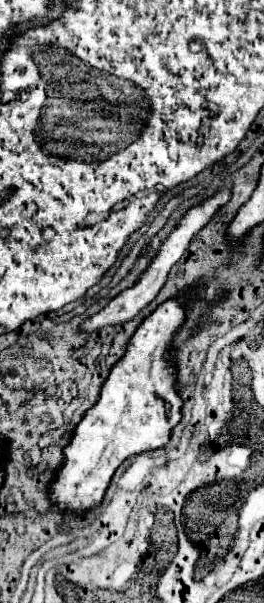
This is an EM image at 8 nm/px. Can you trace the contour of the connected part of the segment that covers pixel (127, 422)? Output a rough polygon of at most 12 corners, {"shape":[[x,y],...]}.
{"shape":[[184,298],[130,338],[64,448],[52,502],[82,514],[180,422]]}

